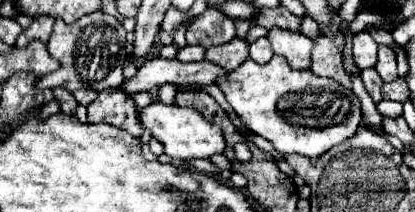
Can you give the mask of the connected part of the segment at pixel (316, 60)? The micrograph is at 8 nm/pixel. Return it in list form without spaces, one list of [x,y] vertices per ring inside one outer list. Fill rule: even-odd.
[[[324,33],[314,41],[310,69],[320,77],[330,77],[338,81],[344,89],[350,89],[350,77],[342,65],[342,53],[336,43],[330,41]]]

